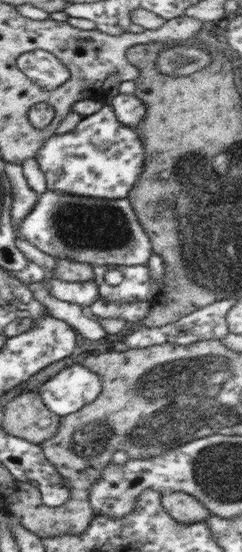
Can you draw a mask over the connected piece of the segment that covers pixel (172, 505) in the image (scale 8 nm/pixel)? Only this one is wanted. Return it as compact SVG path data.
M184 492L164 493L161 503L168 514L181 523L198 523L209 518L209 510L192 495Z

